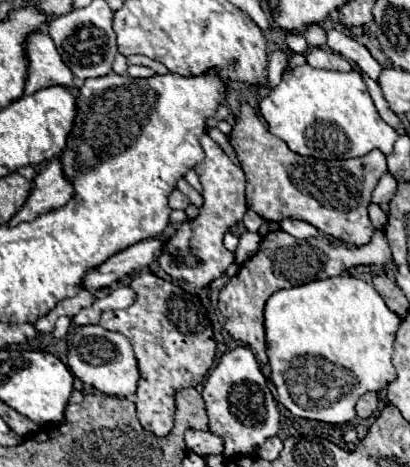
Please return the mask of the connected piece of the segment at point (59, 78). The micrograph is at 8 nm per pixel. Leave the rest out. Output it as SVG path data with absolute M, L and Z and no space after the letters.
M37 32L27 38L27 58L29 58L29 76L25 84L27 96L49 86L67 86L67 88L75 86L75 76L61 60L49 34Z

